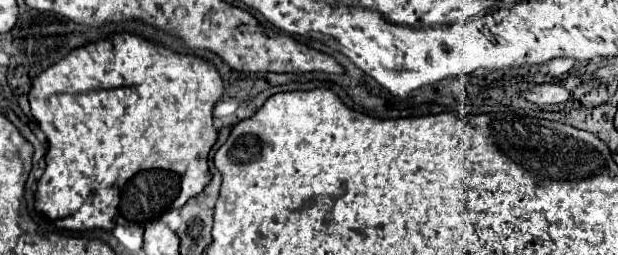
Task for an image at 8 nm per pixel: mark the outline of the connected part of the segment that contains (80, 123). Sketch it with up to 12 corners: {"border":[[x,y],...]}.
{"border":[[134,34],[34,80],[34,210],[146,226],[212,178],[208,60]]}

